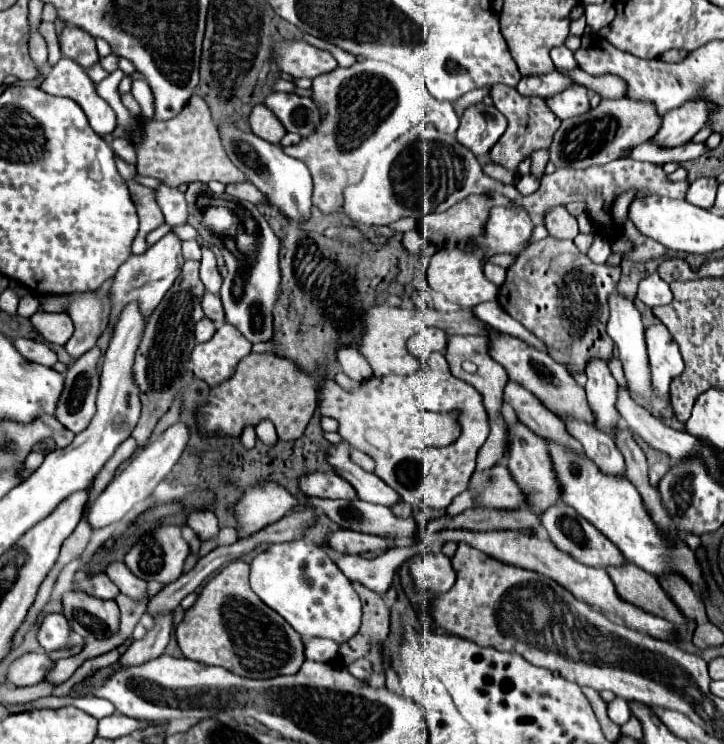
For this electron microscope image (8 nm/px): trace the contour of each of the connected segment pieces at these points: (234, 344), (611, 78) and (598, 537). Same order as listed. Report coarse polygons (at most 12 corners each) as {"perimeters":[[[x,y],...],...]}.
{"perimeters":[[[222,324],[192,350],[192,372],[208,386],[234,374],[252,344]],[[584,70],[564,72],[602,98],[626,96],[626,84],[614,74],[590,76]],[[572,506],[542,516],[550,540],[586,566],[624,566],[624,554]]]}

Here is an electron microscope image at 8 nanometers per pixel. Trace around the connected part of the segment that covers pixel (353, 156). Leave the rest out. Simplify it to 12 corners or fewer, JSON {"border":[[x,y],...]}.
{"border":[[386,62],[316,76],[324,122],[282,150],[308,166],[312,204],[338,212],[364,138],[424,120],[458,130],[448,100]]}

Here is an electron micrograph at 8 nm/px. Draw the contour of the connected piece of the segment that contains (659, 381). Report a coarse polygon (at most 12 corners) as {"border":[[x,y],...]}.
{"border":[[664,324],[646,328],[656,394],[666,400],[670,380],[684,370]]}

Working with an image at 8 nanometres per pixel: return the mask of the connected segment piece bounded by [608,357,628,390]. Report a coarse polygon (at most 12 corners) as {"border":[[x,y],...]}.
{"border":[[615,357],[608,367],[618,385],[628,390],[621,362]]}

